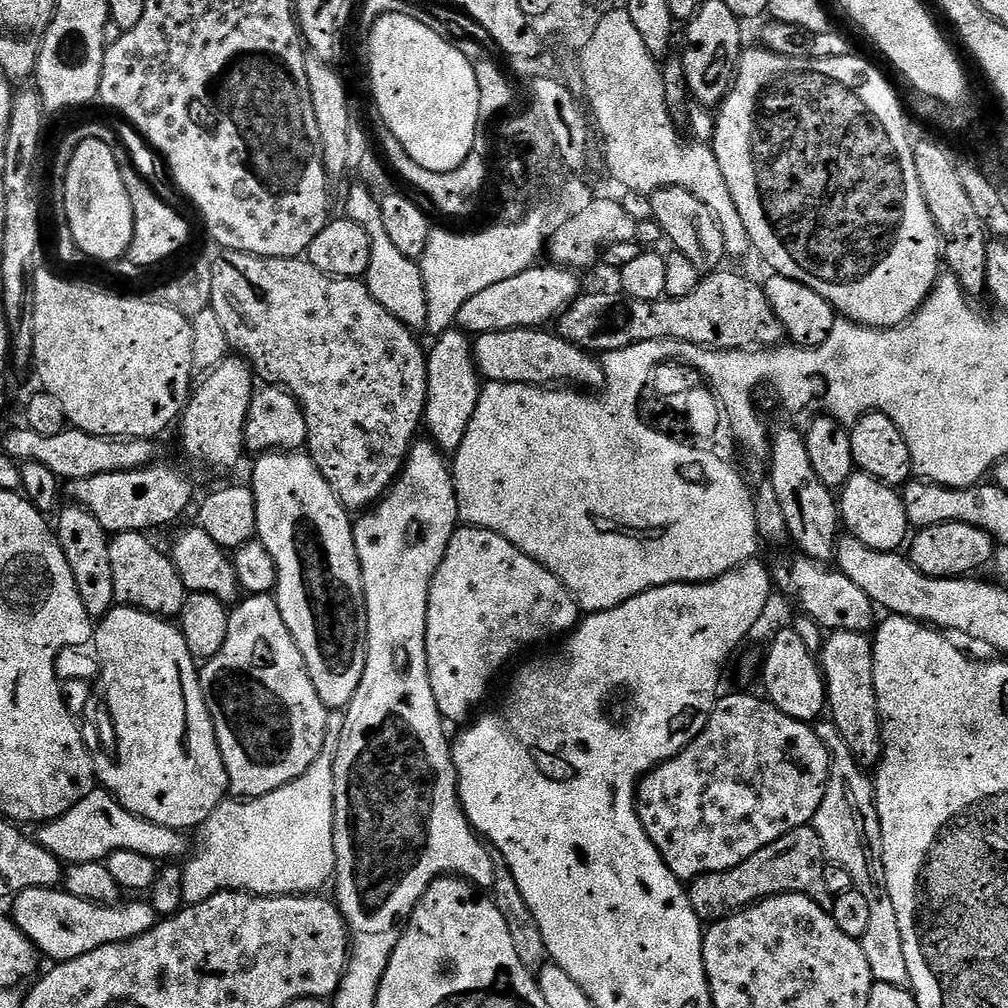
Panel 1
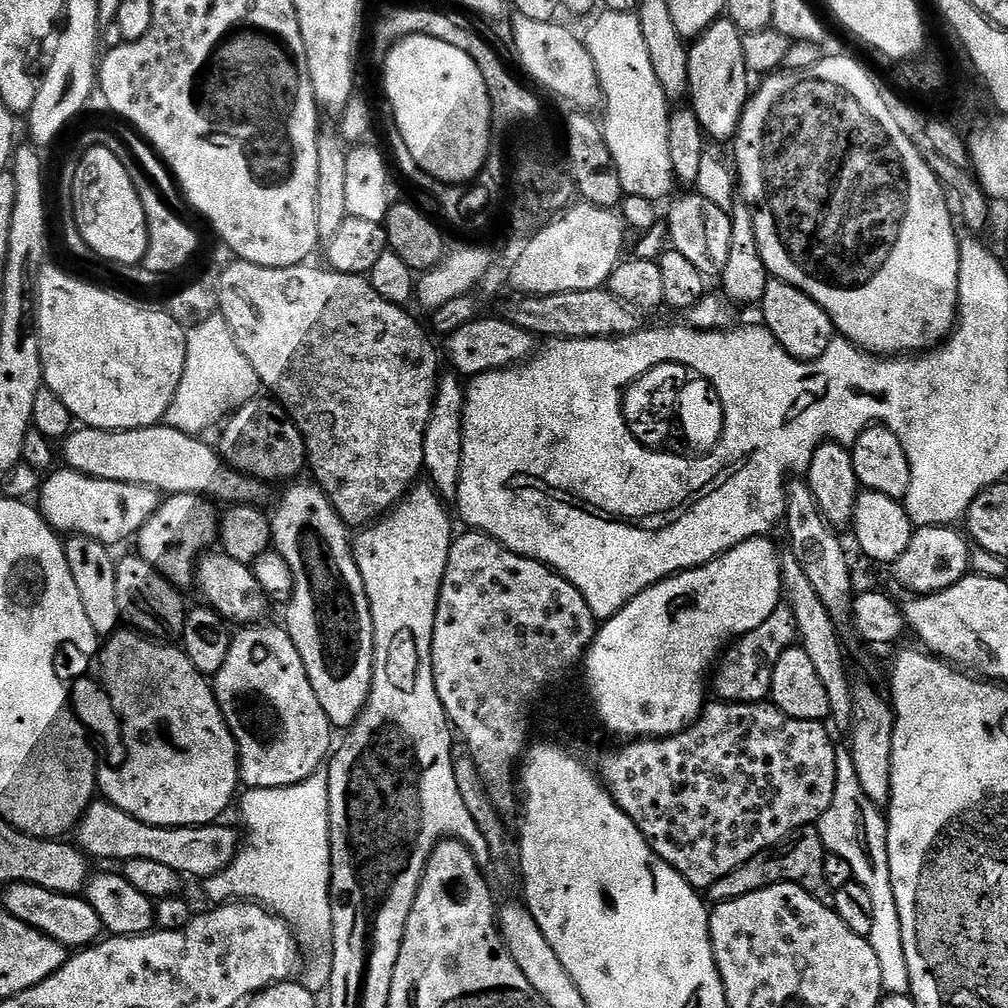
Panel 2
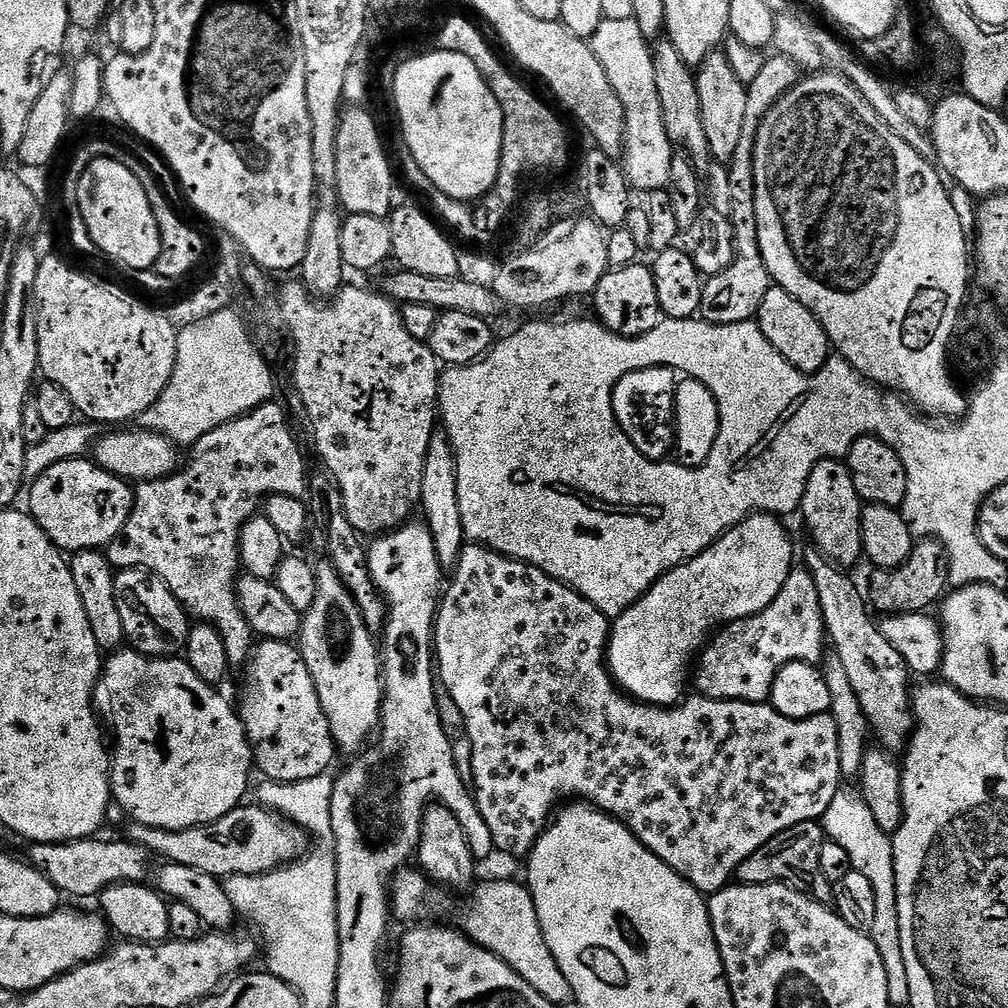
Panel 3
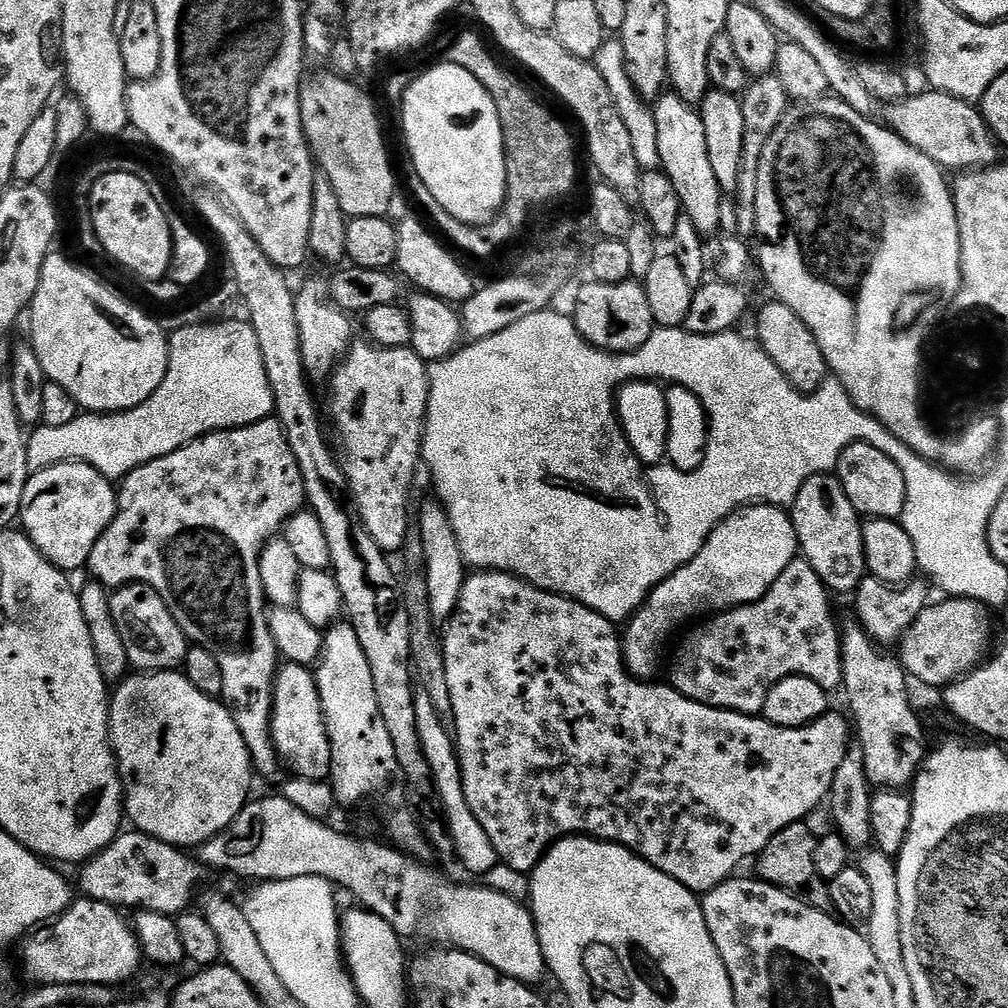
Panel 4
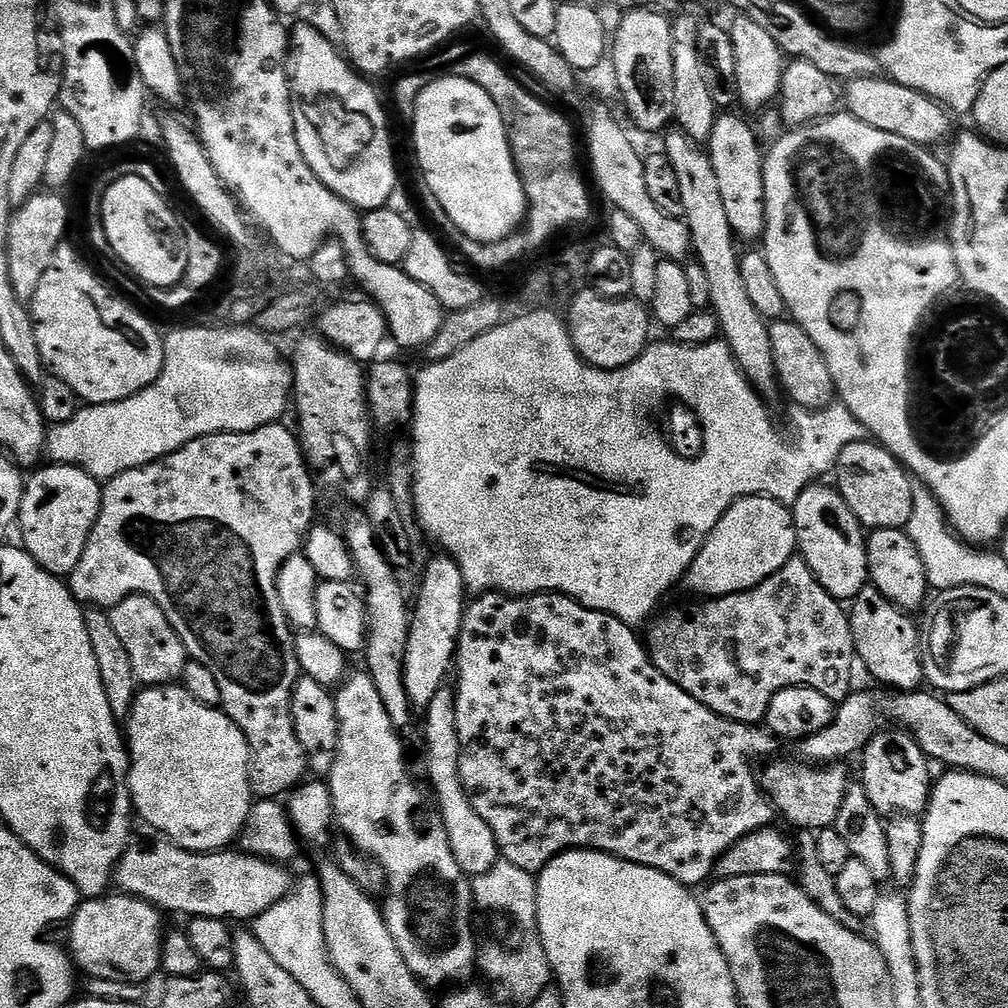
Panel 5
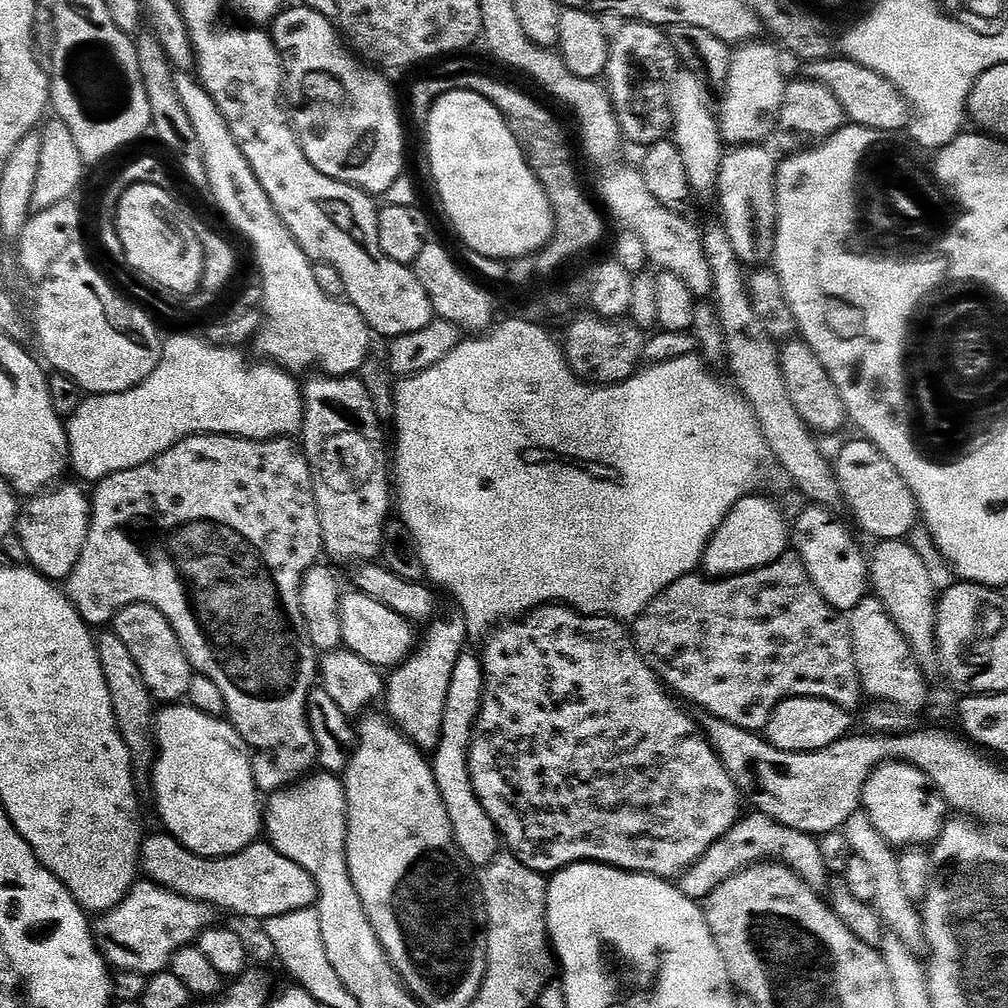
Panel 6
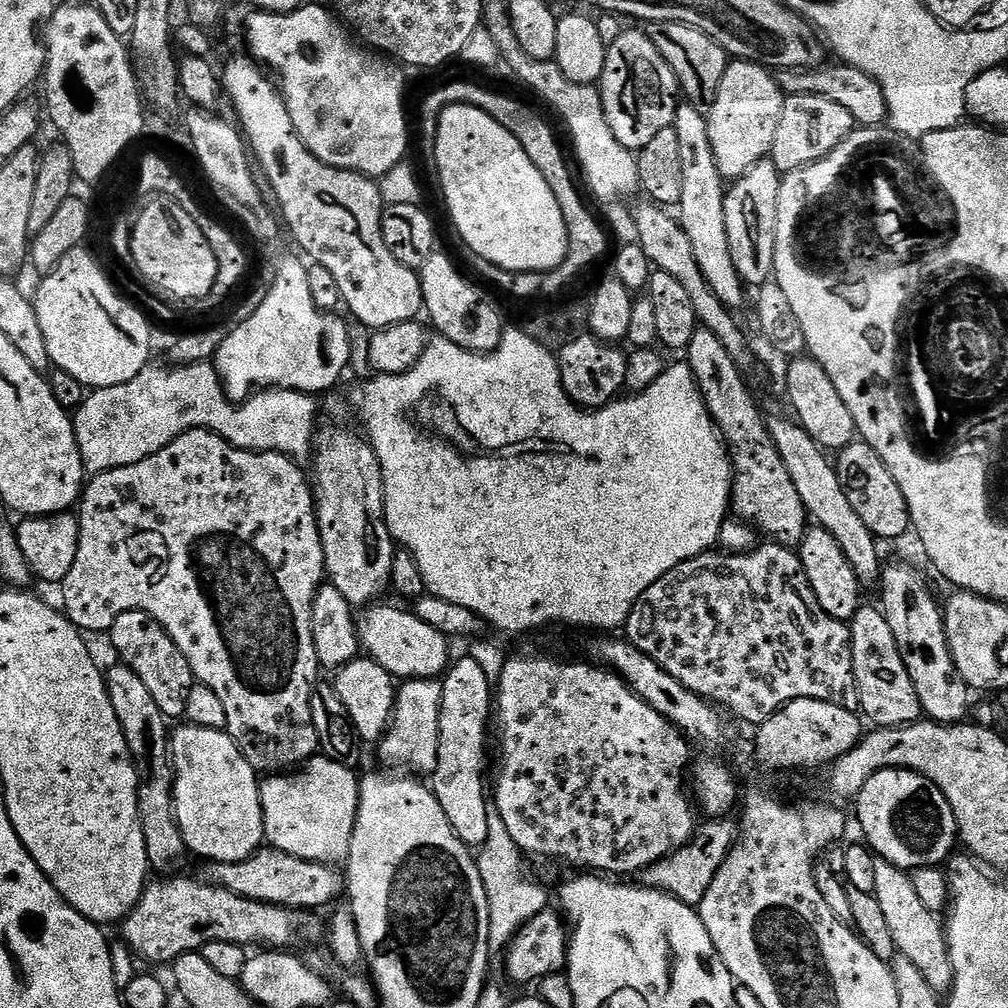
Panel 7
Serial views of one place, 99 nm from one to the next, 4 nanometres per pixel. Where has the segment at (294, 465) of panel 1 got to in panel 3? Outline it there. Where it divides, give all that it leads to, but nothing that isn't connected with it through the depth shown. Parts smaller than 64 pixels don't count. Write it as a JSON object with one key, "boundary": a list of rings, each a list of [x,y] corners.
{"boundary":[[[331,566],[325,568],[325,572],[320,570],[316,573],[316,597],[308,611],[303,613],[298,647],[314,678],[314,686],[318,690],[322,710],[330,722],[330,730],[336,740],[337,749],[341,753],[352,752],[351,754],[356,754],[369,743],[370,737],[380,726],[380,706],[384,699],[382,656],[378,651],[377,641],[376,644],[372,641],[375,640],[374,633],[366,626],[356,605],[356,600],[350,594],[348,587],[345,586],[344,580],[335,568]]]}

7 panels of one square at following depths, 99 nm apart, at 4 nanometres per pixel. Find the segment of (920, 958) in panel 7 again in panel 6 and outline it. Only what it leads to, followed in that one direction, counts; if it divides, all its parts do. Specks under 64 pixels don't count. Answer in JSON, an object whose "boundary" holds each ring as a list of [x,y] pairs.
{"boundary":[[[863,810],[856,812],[847,820],[842,829],[842,836],[848,839],[849,849],[847,851],[851,855],[863,858],[870,870],[870,875],[874,877],[874,898],[871,905],[880,915],[885,929],[902,942],[906,942],[906,946],[910,946],[912,952],[923,953],[926,948],[924,917],[917,901],[912,900],[902,886],[902,877],[898,870],[900,858],[897,849],[888,844],[886,838],[882,838],[882,834],[878,834],[878,830],[874,830],[874,822],[870,822],[870,818]]]}

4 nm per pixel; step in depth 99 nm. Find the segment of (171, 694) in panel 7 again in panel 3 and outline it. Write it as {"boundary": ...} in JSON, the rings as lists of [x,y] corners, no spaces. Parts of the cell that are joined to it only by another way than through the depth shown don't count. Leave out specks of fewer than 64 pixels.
{"boundary":[[[148,568],[119,569],[114,582],[114,602],[118,602],[125,641],[136,651],[157,658],[176,658],[183,653],[188,641],[190,617],[158,574]]]}

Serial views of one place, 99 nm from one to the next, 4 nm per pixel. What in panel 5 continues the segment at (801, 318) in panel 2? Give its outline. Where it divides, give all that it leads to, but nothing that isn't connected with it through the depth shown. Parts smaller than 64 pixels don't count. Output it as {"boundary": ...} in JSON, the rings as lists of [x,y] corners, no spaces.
{"boundary":[[[781,318],[769,323],[770,346],[774,354],[774,366],[779,387],[796,403],[797,409],[806,412],[821,412],[837,399],[836,387],[830,378],[830,366],[822,358],[822,350],[814,346],[810,334],[791,318]]]}

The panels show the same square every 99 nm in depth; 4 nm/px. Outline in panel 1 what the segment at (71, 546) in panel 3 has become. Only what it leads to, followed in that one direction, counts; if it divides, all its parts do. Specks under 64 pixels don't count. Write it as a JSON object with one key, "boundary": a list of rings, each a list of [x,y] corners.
{"boundary":[[[149,466],[146,468],[139,468],[133,472],[111,472],[110,474],[98,474],[94,478],[86,478],[85,480],[73,480],[67,485],[66,492],[73,496],[75,503],[81,508],[85,508],[90,514],[94,514],[94,518],[98,518],[98,522],[104,528],[104,531],[109,534],[118,532],[143,532],[147,533],[148,528],[160,528],[163,524],[172,524],[184,511],[188,508],[188,503],[192,500],[192,484],[179,472],[176,468],[160,468],[161,466]]]}

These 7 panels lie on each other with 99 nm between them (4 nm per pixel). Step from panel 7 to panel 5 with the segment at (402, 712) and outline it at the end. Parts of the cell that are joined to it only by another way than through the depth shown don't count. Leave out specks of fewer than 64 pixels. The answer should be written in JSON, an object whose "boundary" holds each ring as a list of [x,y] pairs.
{"boundary":[[[447,554],[436,555],[429,559],[422,571],[424,581],[420,584],[416,600],[414,596],[414,611],[408,625],[404,681],[406,694],[410,694],[410,702],[416,710],[428,709],[436,695],[445,687],[444,679],[448,672],[450,676],[453,671],[456,644],[460,640],[466,607],[466,589],[462,570],[458,570],[458,562],[454,562],[454,558]]]}

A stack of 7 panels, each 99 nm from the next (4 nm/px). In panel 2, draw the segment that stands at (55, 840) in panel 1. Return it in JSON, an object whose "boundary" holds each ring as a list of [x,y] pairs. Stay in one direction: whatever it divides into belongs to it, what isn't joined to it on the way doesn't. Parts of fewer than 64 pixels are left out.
{"boundary":[[[103,798],[93,799],[88,805],[74,829],[74,840],[80,851],[89,858],[97,856],[100,860],[117,862],[151,858],[154,862],[162,862],[162,866],[170,866],[170,870],[180,873],[184,878],[215,876],[231,864],[242,844],[241,837],[239,840],[235,830],[227,828],[224,822],[199,824],[196,828],[150,826],[146,822],[138,822],[138,818],[118,810],[118,806]]]}

